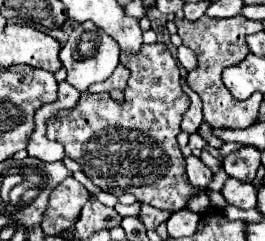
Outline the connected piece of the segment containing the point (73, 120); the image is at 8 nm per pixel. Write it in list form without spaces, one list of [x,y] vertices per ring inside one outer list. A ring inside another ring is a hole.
[[[144,44],[138,54],[120,54],[122,64],[130,70],[130,86],[124,94],[124,104],[114,102],[108,94],[90,94],[82,92],[78,106],[62,118],[48,120],[48,140],[60,142],[66,150],[66,156],[76,160],[82,166],[82,172],[104,192],[114,196],[134,194],[138,202],[160,208],[160,210],[182,210],[186,208],[186,200],[190,194],[198,190],[190,186],[186,178],[186,162],[176,144],[176,136],[180,134],[180,122],[184,112],[190,108],[190,98],[182,92],[180,84],[180,68],[172,58],[170,50],[164,44]]]

